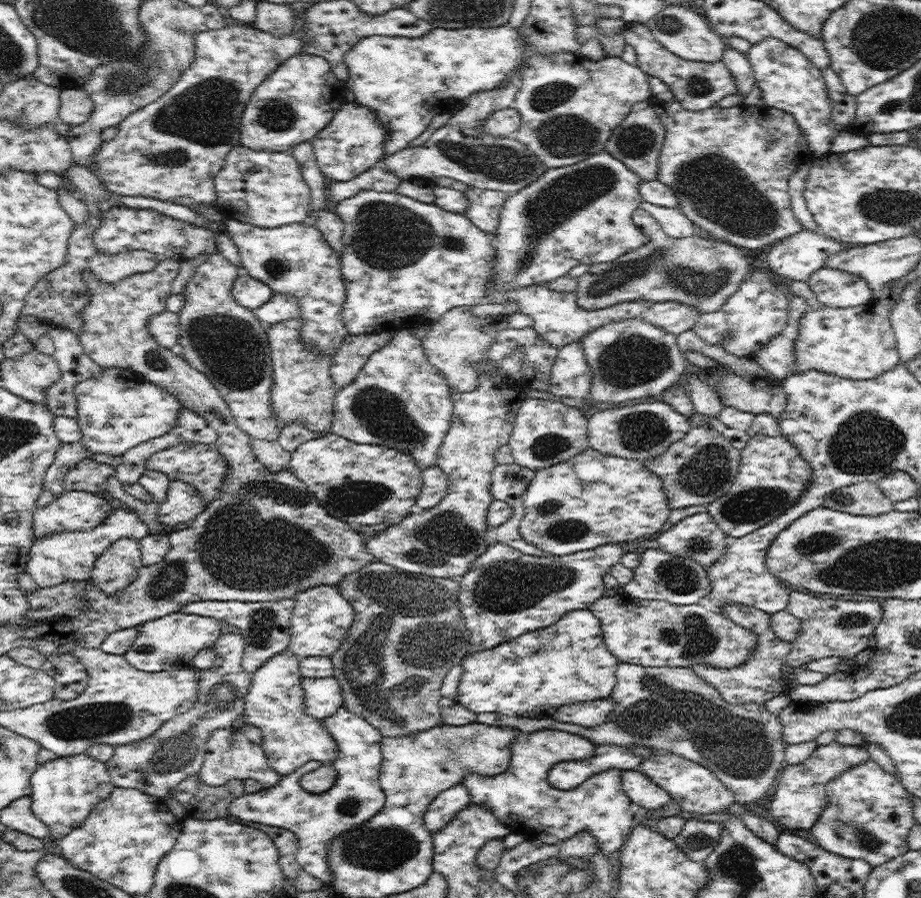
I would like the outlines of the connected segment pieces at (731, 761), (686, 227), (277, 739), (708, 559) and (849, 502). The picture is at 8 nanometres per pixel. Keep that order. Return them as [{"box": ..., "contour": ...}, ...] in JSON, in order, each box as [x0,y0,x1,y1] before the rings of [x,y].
[{"box":[476,661,788,805],"contour":[[[619,661],[617,664],[617,683],[611,695],[614,701],[612,710],[607,714],[602,726],[586,730],[582,726],[557,721],[552,717],[522,718],[506,716],[498,712],[480,712],[476,722],[487,726],[508,726],[522,732],[534,733],[538,730],[554,728],[569,734],[578,734],[595,745],[617,745],[630,747],[652,747],[656,753],[678,755],[688,761],[710,769],[727,790],[734,794],[735,801],[742,805],[750,804],[764,797],[774,784],[780,769],[785,767],[785,752],[788,744],[782,739],[782,723],[765,705],[756,702],[726,702],[718,689],[698,676],[692,667],[647,667]]]},{"box":[642,201,694,238],"contour":[[[642,201],[642,207],[672,238],[686,238],[694,234],[693,222],[680,208],[666,208]]]},{"box":[245,650,338,775],"contour":[[[289,650],[276,654],[252,673],[253,679],[245,696],[246,725],[256,726],[262,732],[260,746],[270,767],[280,775],[290,774],[306,762],[324,764],[338,758],[338,747],[322,721],[305,713],[299,661],[300,658]]]},{"box":[656,512,731,568],"contour":[[[698,512],[683,518],[672,528],[656,534],[656,542],[660,544],[658,549],[670,554],[691,558],[706,568],[716,561],[721,554],[724,554],[730,541],[731,539],[728,538],[727,534],[724,534],[723,530],[720,530],[720,527],[716,525],[709,512]]]},{"box":[823,481,895,516],"contour":[[[868,481],[833,490],[825,495],[823,505],[830,510],[870,516],[895,509],[895,503],[880,490],[879,485]]]}]

